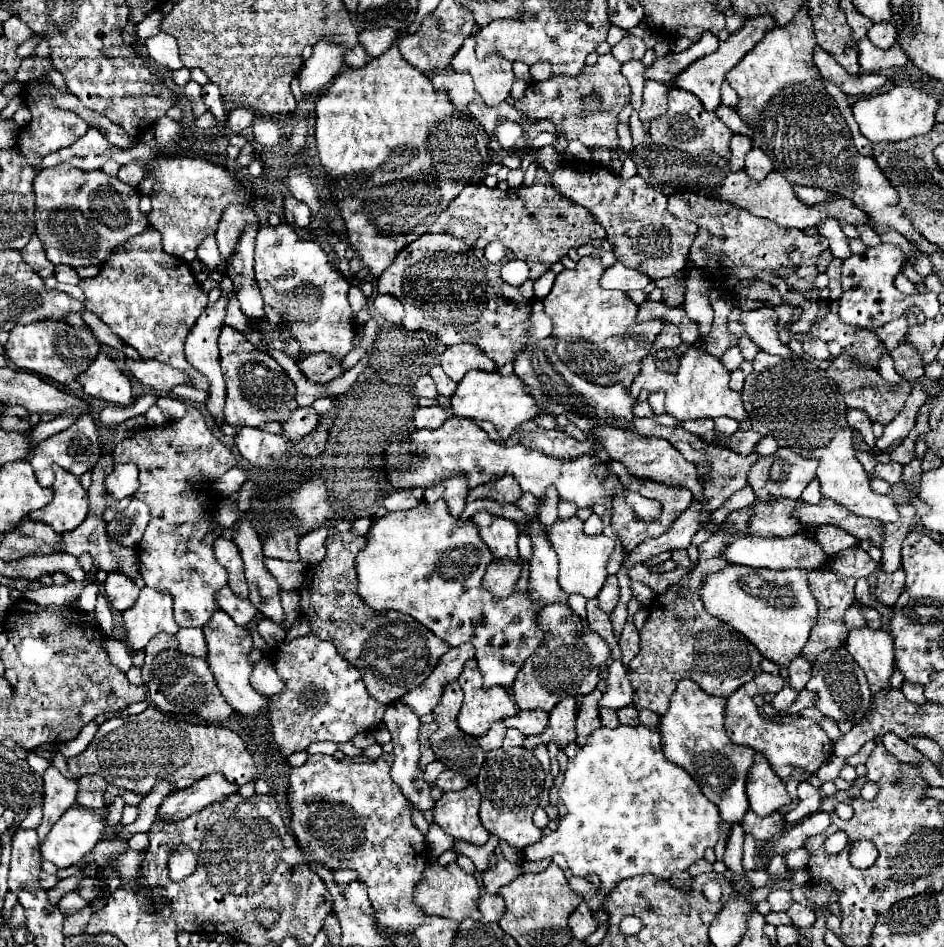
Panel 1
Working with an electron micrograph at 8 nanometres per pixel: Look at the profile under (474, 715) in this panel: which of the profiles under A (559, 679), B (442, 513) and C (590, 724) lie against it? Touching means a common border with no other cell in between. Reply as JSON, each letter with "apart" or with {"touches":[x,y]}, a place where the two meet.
{"A":{"touches":[514,702]},"B":{"touches":[499,686]},"C":"apart"}

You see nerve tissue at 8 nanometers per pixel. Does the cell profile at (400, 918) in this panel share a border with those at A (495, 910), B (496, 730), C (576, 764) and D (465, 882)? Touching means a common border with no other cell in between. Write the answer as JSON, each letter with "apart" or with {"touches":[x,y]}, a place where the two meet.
{"A":"apart","B":"apart","C":"apart","D":{"touches":[415,890]}}

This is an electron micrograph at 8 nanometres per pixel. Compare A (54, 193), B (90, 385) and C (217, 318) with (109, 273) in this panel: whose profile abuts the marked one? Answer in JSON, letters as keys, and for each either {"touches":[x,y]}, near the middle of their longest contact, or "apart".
{"A":{"touches":[124,243]},"B":"apart","C":{"touches":[184,344]}}

